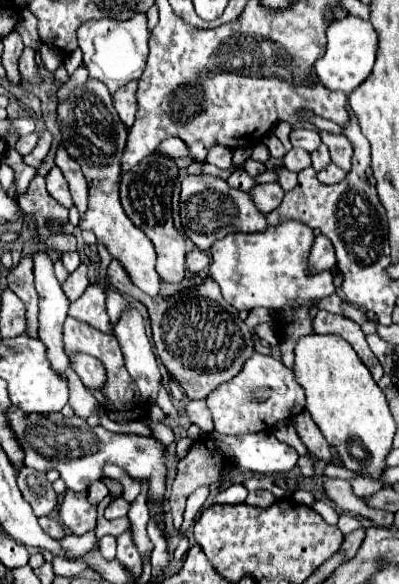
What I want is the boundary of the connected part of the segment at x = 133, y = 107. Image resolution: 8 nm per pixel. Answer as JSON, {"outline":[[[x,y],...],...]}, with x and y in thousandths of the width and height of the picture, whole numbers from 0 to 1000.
{"outline":[[[328,139],[318,146],[308,146],[283,173],[288,173],[288,187],[303,200],[303,207],[313,211],[313,217],[328,217],[338,207],[338,190],[343,190],[343,170],[338,170],[338,156],[343,156],[343,139]]]}

